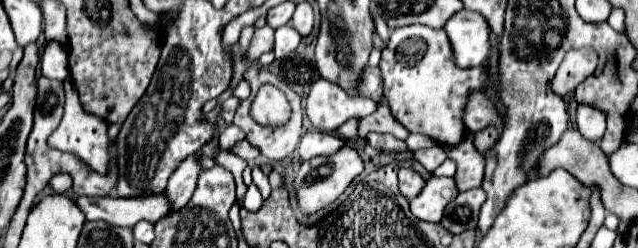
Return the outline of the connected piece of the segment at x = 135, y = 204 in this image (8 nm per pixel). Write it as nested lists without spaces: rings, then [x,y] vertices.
[[[163,193],[159,197],[137,197],[137,199],[121,199],[121,197],[89,197],[81,195],[75,199],[77,207],[91,221],[107,221],[115,227],[133,227],[141,219],[149,223],[157,223],[167,215],[167,197]]]

